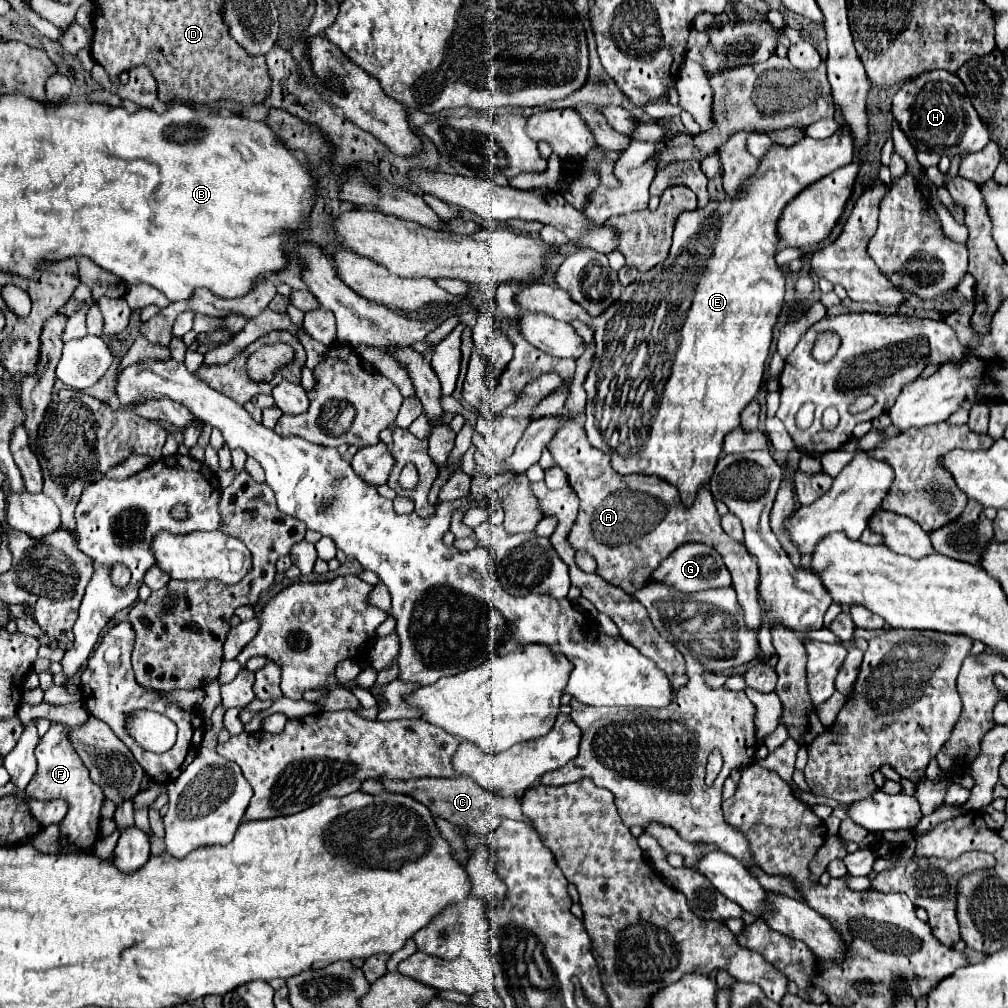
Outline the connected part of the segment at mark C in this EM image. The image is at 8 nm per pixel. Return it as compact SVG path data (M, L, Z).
M460 776L460 778L412 778L412 780L378 778L378 780L382 782L386 792L412 796L414 800L428 806L434 816L444 818L452 824L464 824L478 836L488 836L490 832L494 832L500 826L500 818L504 818L504 816L514 818L514 820L528 820L528 818L524 818L524 814L520 810L518 798L498 798L492 792L486 792L476 782L472 782L470 778L464 778L464 776Z

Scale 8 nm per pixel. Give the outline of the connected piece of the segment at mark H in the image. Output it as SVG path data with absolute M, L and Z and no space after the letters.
M930 70L904 84L894 96L892 114L916 152L936 152L938 156L954 158L978 152L990 140L990 130L972 108L962 80L946 70Z

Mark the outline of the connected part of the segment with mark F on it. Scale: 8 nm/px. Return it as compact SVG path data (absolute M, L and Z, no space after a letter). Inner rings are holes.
M52 722L50 730L40 738L36 746L38 770L32 782L26 788L26 796L30 800L64 800L68 804L68 814L58 824L60 826L60 840L58 840L58 854L74 854L74 852L88 852L98 840L98 826L100 826L100 810L104 804L104 794L88 776L88 768L80 760L74 744L70 742L70 730L64 724Z

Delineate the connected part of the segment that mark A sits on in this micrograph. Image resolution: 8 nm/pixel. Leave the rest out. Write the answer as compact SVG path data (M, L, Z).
M578 422L562 426L548 450L554 462L566 472L570 486L580 498L580 512L570 532L570 544L574 550L590 550L598 564L598 574L612 586L632 594L640 590L648 574L686 542L702 542L712 546L728 566L732 574L732 586L738 594L738 602L744 608L744 618L750 628L760 628L762 606L758 602L758 566L742 542L732 540L720 528L720 516L714 506L714 498L708 488L700 488L692 508L682 508L678 490L670 484L642 482L642 476L622 476L610 468L610 456L594 448Z

